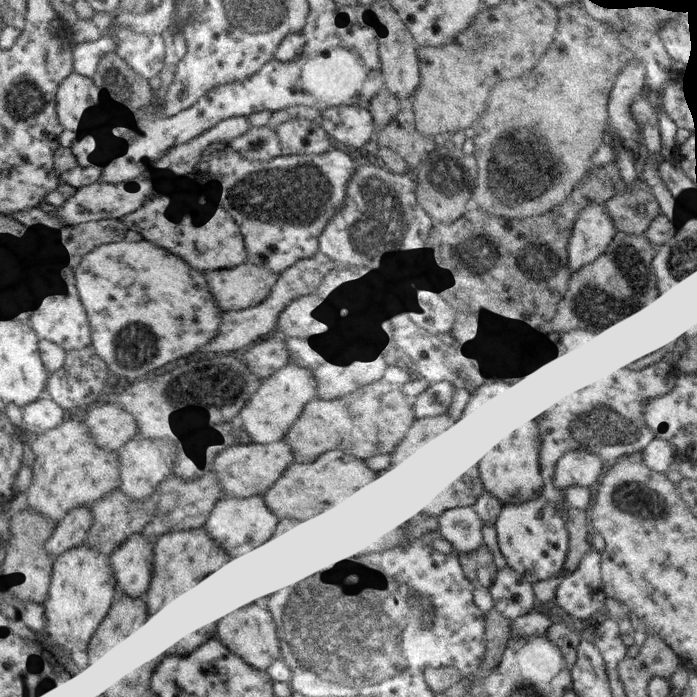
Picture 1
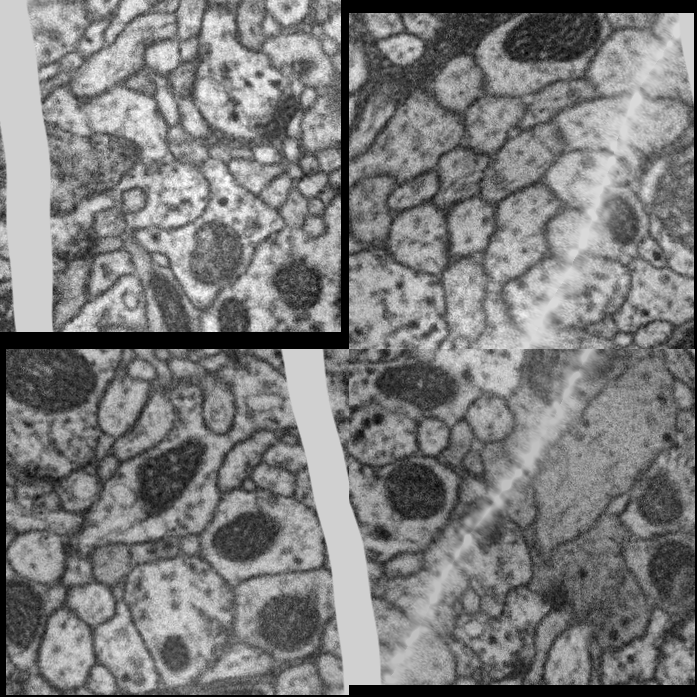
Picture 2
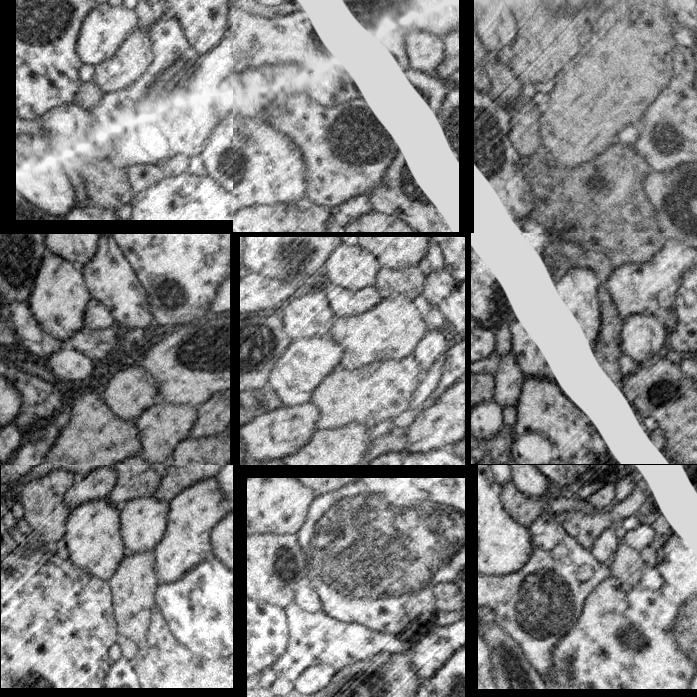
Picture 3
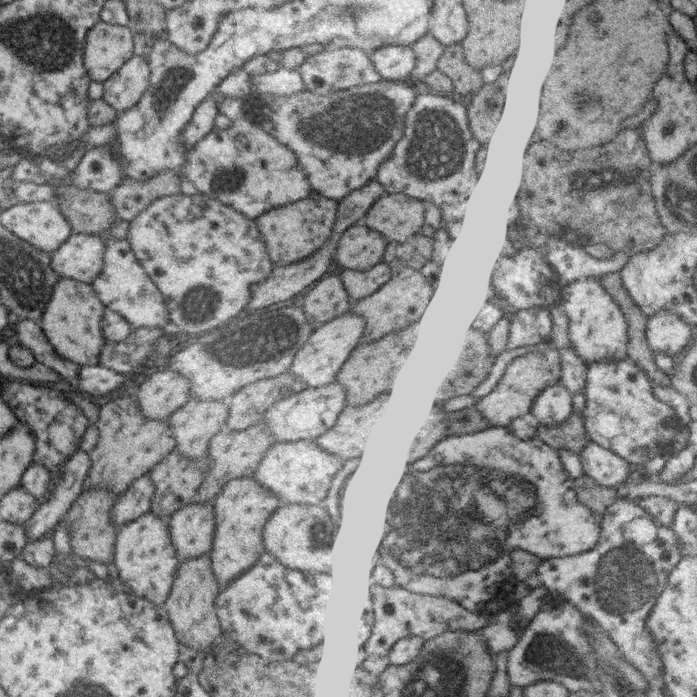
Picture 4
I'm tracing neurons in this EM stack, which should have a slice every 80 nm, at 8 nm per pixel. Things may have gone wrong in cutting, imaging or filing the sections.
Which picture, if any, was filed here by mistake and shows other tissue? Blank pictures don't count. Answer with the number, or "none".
none

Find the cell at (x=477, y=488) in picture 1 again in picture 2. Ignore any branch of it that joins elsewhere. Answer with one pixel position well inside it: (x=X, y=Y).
(x=124, y=56)

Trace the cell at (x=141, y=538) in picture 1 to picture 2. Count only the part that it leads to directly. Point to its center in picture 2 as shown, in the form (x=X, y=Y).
(x=472, y=224)

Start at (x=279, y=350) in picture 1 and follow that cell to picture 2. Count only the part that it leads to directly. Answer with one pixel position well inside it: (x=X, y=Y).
(x=302, y=687)

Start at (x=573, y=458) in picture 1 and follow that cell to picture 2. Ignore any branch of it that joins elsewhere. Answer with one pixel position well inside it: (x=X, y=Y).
(x=289, y=2)

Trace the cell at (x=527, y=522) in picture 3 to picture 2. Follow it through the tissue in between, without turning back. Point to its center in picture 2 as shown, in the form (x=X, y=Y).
(x=187, y=150)

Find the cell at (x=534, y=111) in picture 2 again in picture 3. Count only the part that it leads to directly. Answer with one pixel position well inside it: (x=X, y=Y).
(x=214, y=418)

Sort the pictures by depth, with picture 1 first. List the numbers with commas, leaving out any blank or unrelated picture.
1, 4, 3, 2

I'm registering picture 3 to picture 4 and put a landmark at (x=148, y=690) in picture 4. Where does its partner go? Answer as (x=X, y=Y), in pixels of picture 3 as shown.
(x=80, y=663)

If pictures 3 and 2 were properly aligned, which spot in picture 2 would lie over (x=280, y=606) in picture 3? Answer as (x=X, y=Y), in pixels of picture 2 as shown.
(x=620, y=256)

